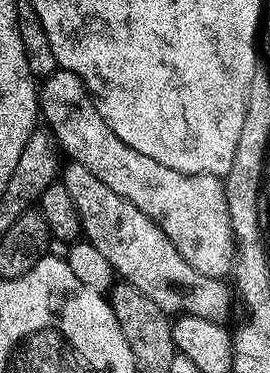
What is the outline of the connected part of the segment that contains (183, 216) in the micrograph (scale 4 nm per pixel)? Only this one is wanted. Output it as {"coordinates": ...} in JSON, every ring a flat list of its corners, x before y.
{"coordinates":[[58,67,40,82,39,113,60,152,64,156,66,153,69,161,83,163,95,179,107,183,111,191,135,203,143,215,160,225,179,255,199,275,221,279,230,272,235,247,222,178,171,171,171,167,163,167,155,159,147,159,147,155,139,155,139,151,127,147,97,114,97,106,83,82,66,69]]}

